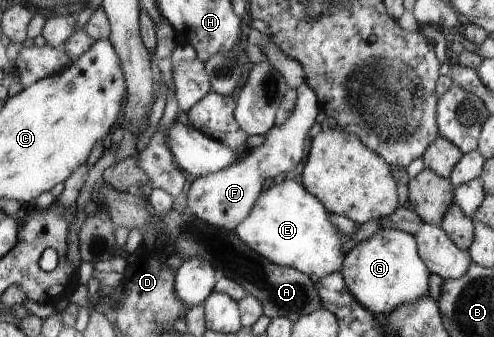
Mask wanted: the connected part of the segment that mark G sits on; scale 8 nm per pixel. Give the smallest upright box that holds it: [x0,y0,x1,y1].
[340,228,431,316]

